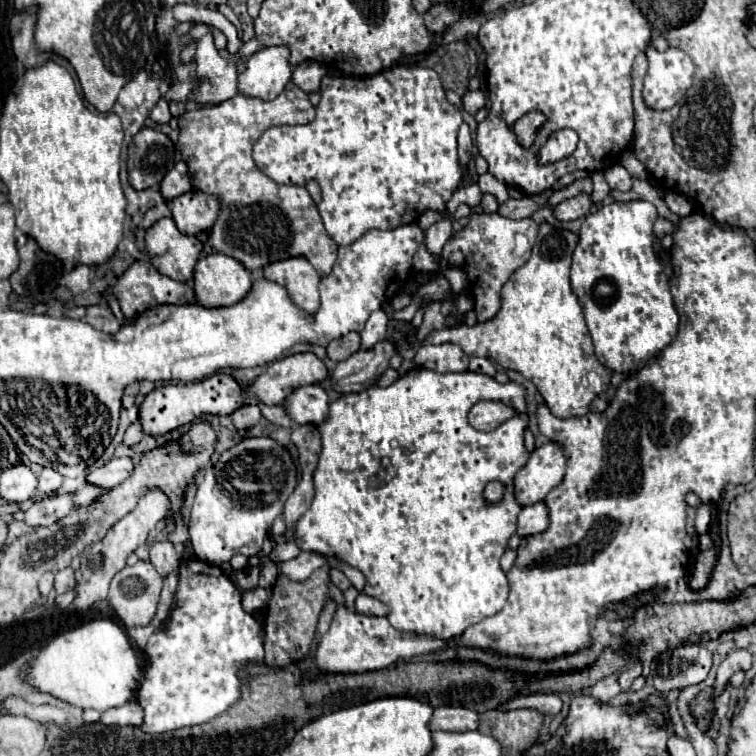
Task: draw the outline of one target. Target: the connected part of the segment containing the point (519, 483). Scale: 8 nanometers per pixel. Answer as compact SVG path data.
M547 442L535 448L529 462L515 474L515 498L521 506L541 502L549 490L553 490L565 476L567 456L563 446Z

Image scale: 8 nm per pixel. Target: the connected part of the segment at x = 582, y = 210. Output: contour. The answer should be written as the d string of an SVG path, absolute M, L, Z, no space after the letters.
M577 194L575 198L569 198L569 200L563 200L561 204L553 206L553 216L557 220L577 220L577 218L583 218L589 214L591 210L591 200L589 200L589 194Z

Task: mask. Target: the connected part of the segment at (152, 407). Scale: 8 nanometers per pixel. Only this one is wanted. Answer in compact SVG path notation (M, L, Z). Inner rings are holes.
M213 374L199 382L177 382L177 384L165 384L157 386L153 392L149 392L143 400L143 406L139 410L139 420L143 424L143 430L153 436L161 436L169 430L175 430L183 424L193 422L201 414L231 414L235 408L241 408L247 404L247 388L239 384L229 374Z

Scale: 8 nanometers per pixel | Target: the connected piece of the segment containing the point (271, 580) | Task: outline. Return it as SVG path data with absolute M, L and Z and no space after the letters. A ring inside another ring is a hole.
M265 558L263 560L263 570L261 570L259 576L258 587L265 589L271 588L275 584L275 580L277 580L277 574L279 574L277 566L273 562L269 562L269 558Z

